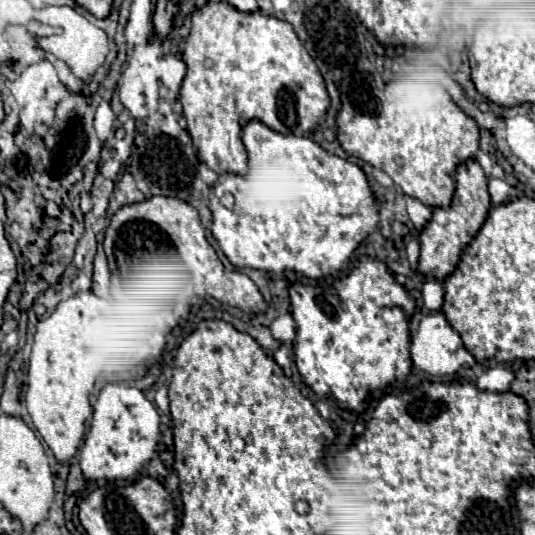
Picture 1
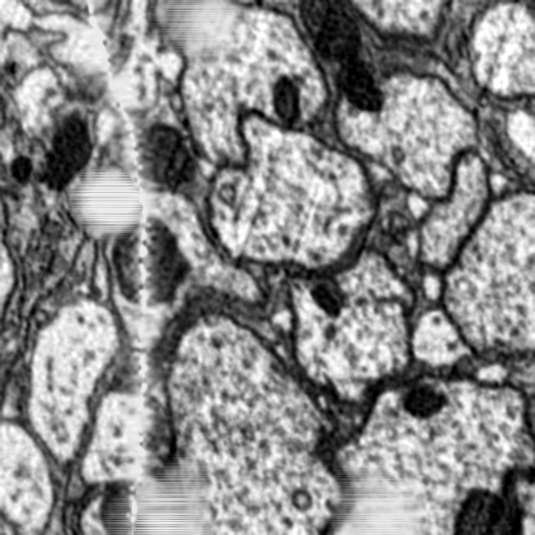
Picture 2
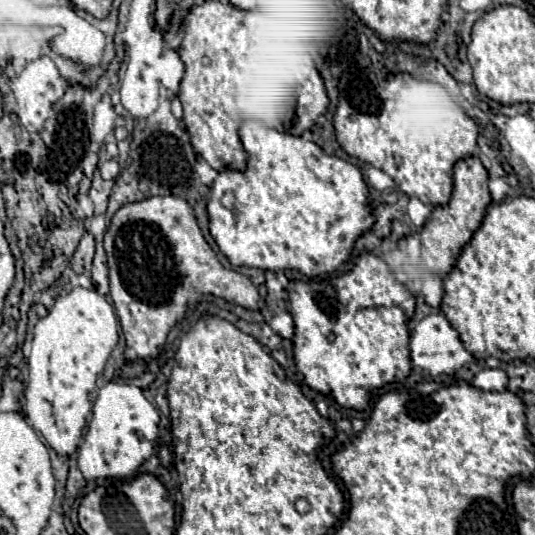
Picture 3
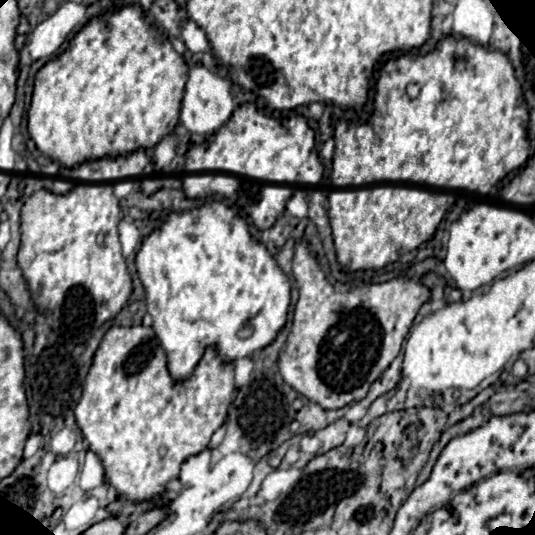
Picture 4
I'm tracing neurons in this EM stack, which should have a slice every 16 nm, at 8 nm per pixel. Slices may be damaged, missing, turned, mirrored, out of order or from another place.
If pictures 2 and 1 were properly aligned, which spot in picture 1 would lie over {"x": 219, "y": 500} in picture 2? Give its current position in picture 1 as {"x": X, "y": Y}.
{"x": 219, "y": 507}

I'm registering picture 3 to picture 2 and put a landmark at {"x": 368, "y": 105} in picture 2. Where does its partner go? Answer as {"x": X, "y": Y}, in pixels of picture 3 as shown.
{"x": 368, "y": 112}

